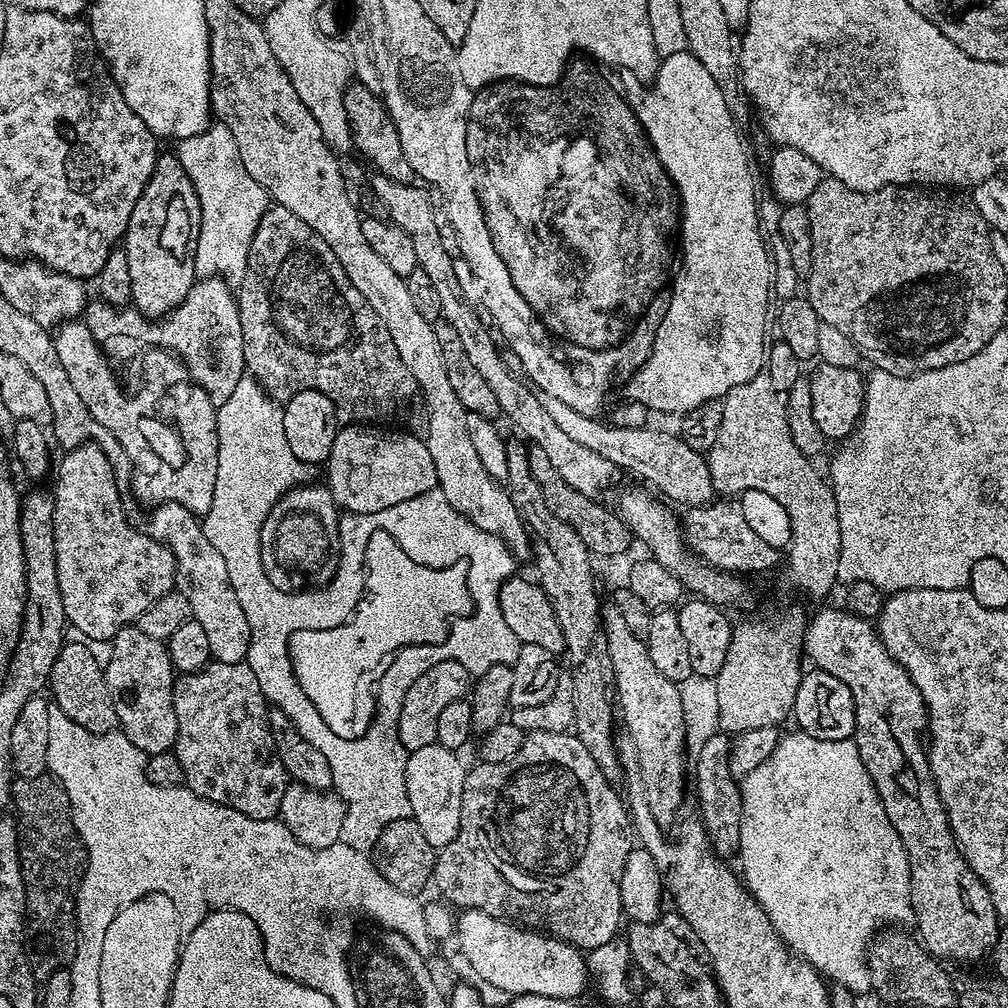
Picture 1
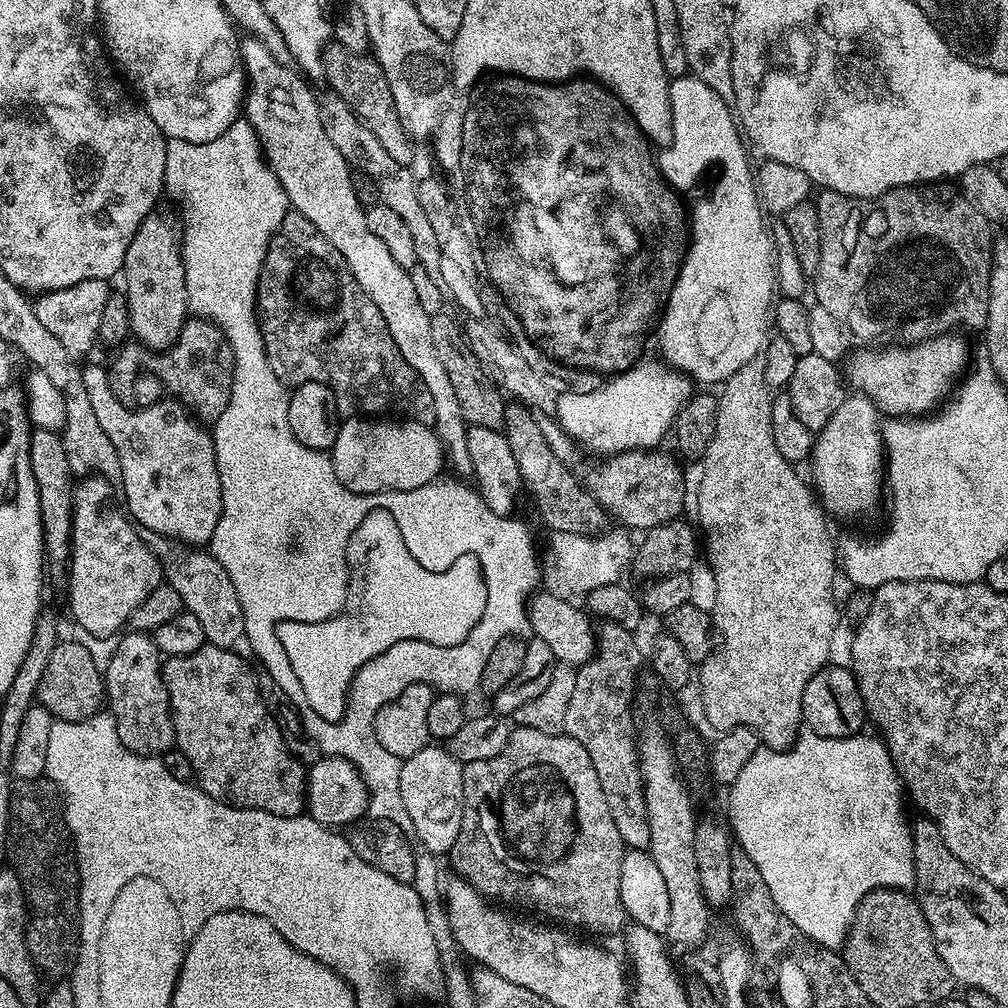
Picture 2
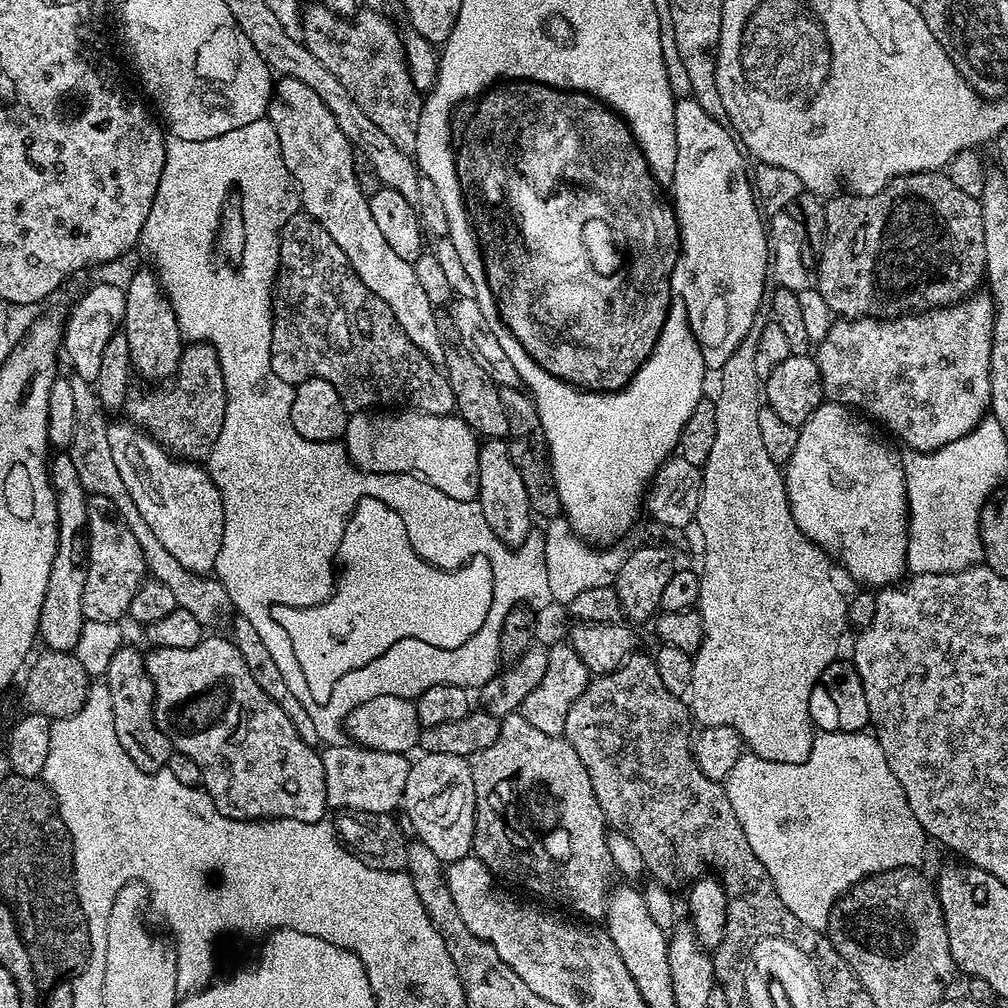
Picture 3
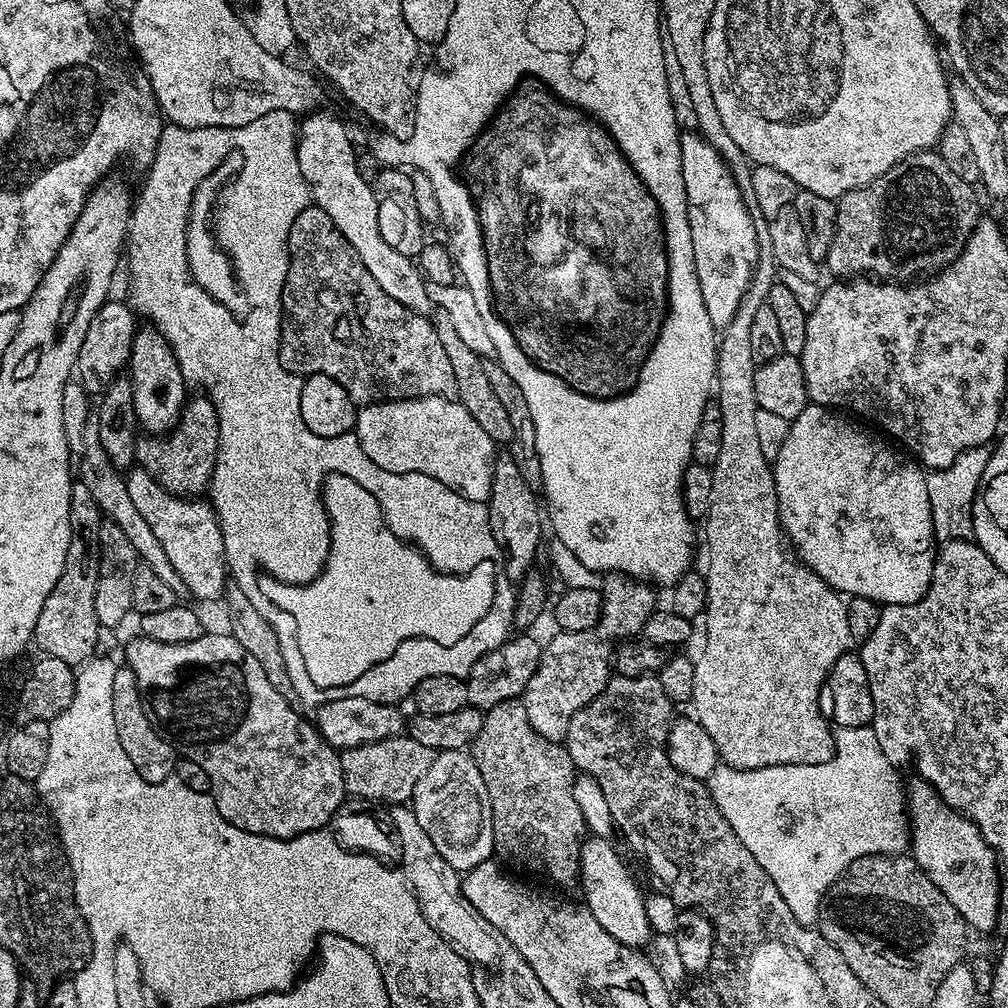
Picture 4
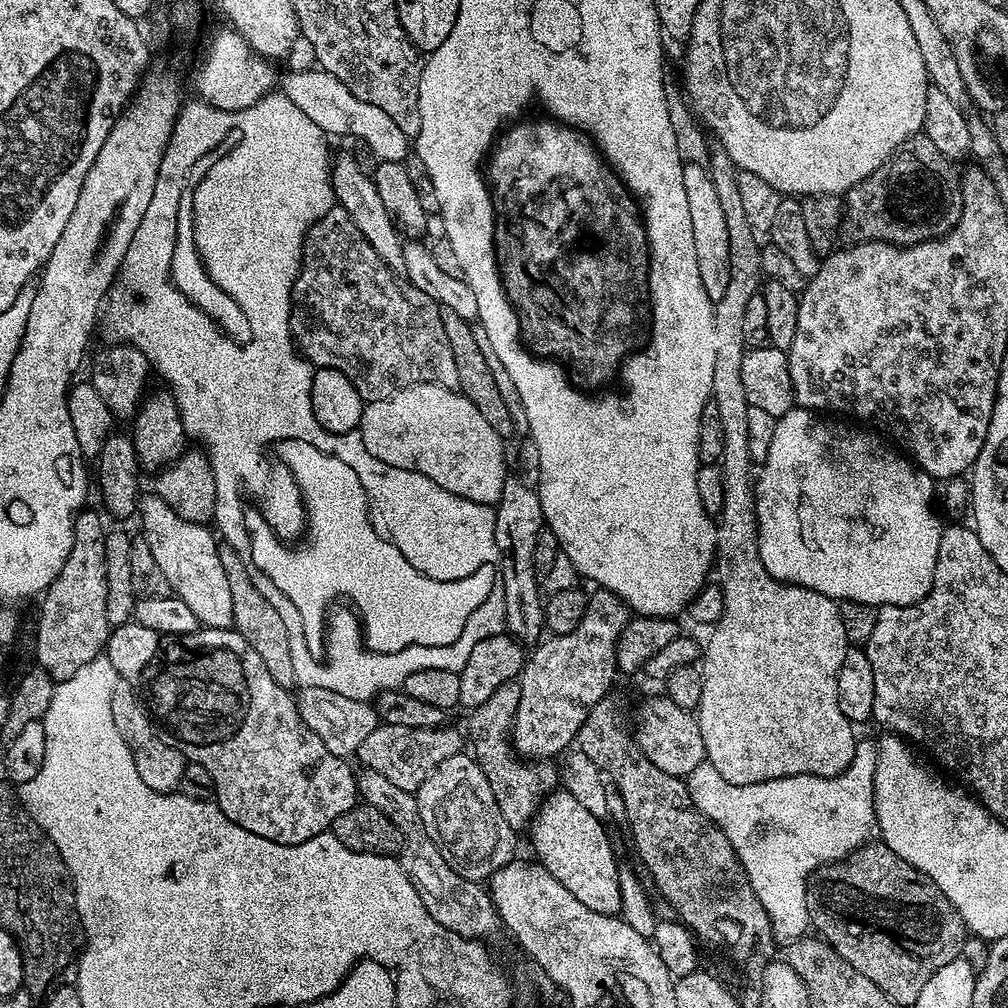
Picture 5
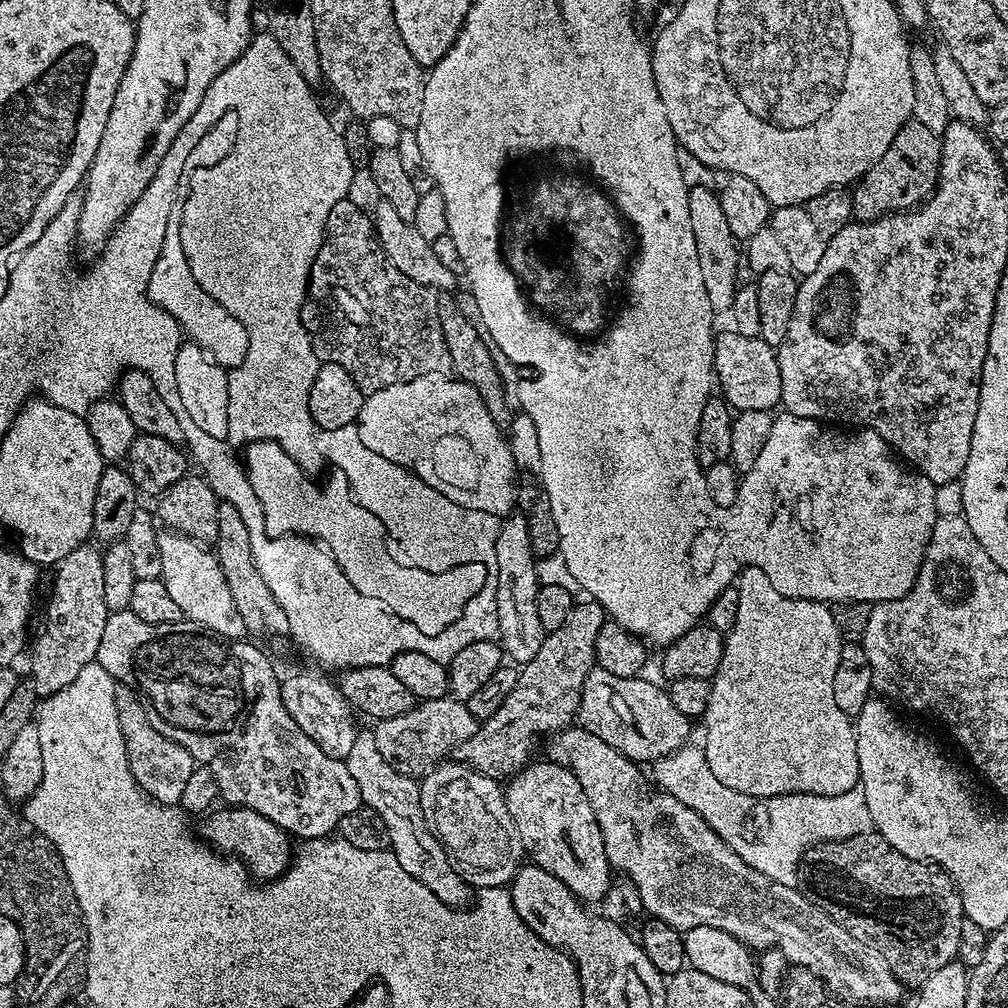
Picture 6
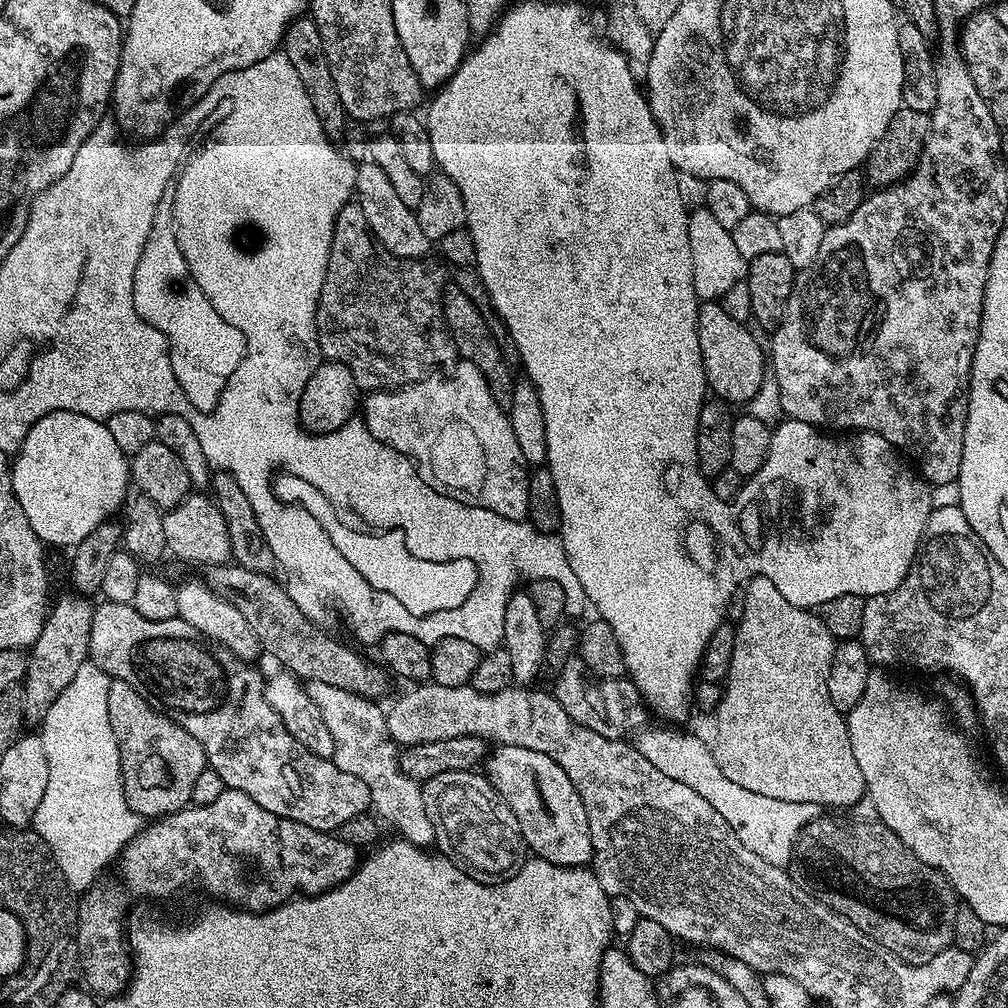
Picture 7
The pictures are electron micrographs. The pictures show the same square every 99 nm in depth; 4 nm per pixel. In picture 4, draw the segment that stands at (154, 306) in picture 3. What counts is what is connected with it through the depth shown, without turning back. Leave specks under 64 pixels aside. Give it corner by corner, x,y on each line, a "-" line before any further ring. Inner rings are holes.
141,327
132,337
132,349
126,372
132,382
137,425
148,434
171,432
180,421
180,413
184,410
186,385
182,378
180,363
174,358
174,350
155,328

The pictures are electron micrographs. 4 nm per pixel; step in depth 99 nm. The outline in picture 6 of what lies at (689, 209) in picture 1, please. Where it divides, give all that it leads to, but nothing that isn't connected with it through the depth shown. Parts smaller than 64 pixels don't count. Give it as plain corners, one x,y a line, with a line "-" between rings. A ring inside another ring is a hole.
694,186
693,188
688,189
688,201
690,202
690,226
694,230
694,243
698,246
698,262
702,265
702,279
706,285
706,295
710,298
710,306
712,307
713,313
720,314
720,312
727,313
732,307
734,302
734,294
738,287
738,279
736,280
736,275
739,274
740,268
742,272
742,252
740,252
736,247
738,247
738,241
734,234
730,234
730,225
726,223
726,216
722,214
722,202
719,200
717,193
711,188
706,186

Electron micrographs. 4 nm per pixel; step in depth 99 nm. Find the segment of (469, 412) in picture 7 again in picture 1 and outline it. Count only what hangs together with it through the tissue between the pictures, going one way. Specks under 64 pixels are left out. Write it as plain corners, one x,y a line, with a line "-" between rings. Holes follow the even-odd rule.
345,424
337,431
332,456
326,462
328,468
328,492
338,507
349,512
377,512
398,506
418,494
426,494
437,487
434,458
430,458
427,443
419,435
403,430
385,430
367,424

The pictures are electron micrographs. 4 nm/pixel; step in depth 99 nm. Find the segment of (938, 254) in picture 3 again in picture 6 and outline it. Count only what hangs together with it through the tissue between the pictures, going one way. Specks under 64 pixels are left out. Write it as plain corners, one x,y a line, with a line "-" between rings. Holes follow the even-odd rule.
911,119
905,122
898,134
894,134
894,142
886,146
886,154
870,166
859,180
855,181
852,193
852,215
857,221
877,220
879,216
887,216
889,212
911,210
924,203
936,189
936,179
940,176
940,141
941,137
934,131
922,126
922,122

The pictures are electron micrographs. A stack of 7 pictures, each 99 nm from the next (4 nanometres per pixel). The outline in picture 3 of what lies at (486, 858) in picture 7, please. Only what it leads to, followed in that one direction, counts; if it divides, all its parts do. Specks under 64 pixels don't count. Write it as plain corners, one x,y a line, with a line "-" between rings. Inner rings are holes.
423,753
421,760
411,761
402,812
408,815
419,843
424,844
445,865
469,855
476,833
476,795
471,763
465,757
454,754

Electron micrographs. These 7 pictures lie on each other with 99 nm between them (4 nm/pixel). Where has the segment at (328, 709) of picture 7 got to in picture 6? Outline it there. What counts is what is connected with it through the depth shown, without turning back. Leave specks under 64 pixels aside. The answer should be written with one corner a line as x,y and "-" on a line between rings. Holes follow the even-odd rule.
357,731
354,747
347,761
350,775
358,782
363,807
378,810
382,822
386,822
390,851
402,862
402,870
412,878
418,878
443,904
452,907
464,906
473,899
473,889
454,870
446,850
428,828
420,805
420,786
413,777
402,774
378,754
378,742
374,742
371,731

